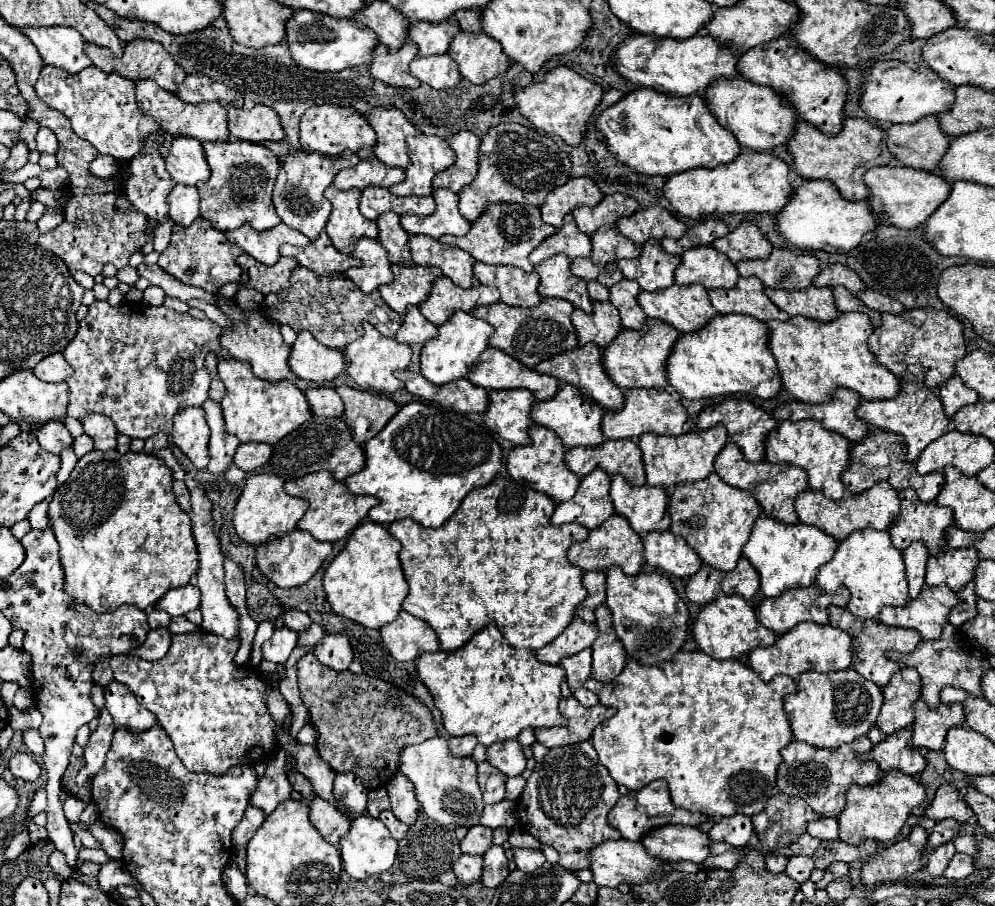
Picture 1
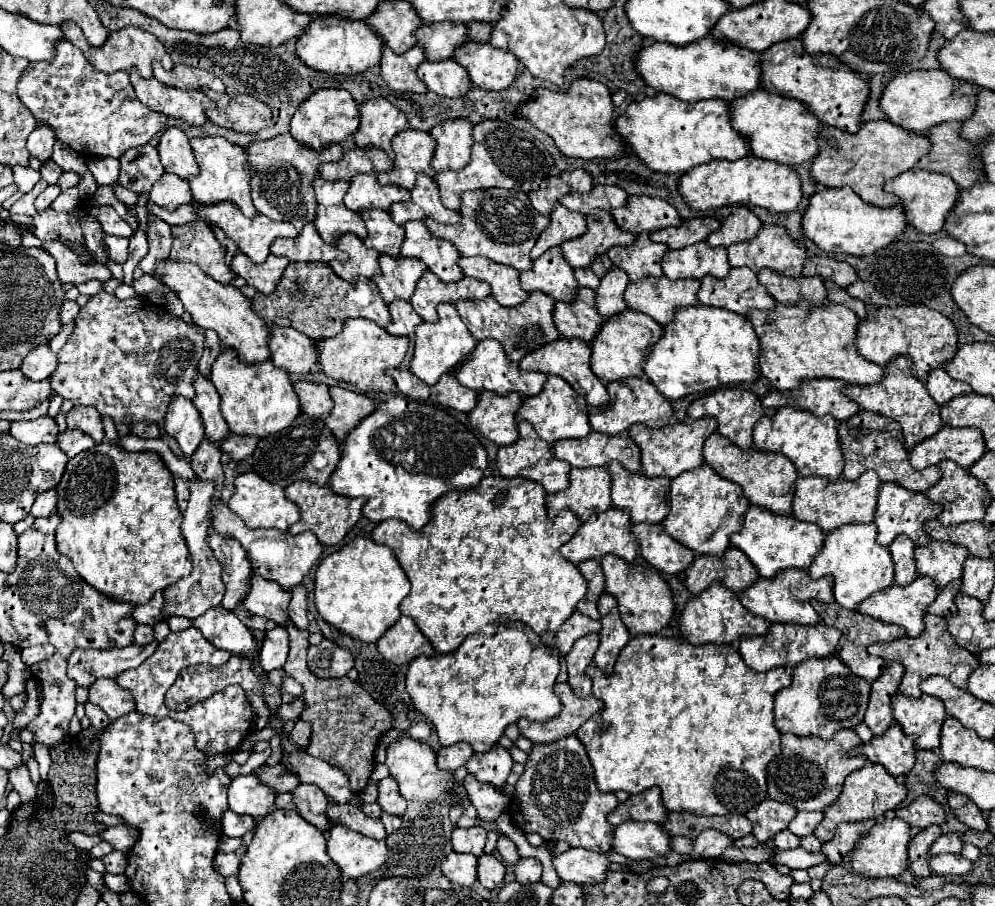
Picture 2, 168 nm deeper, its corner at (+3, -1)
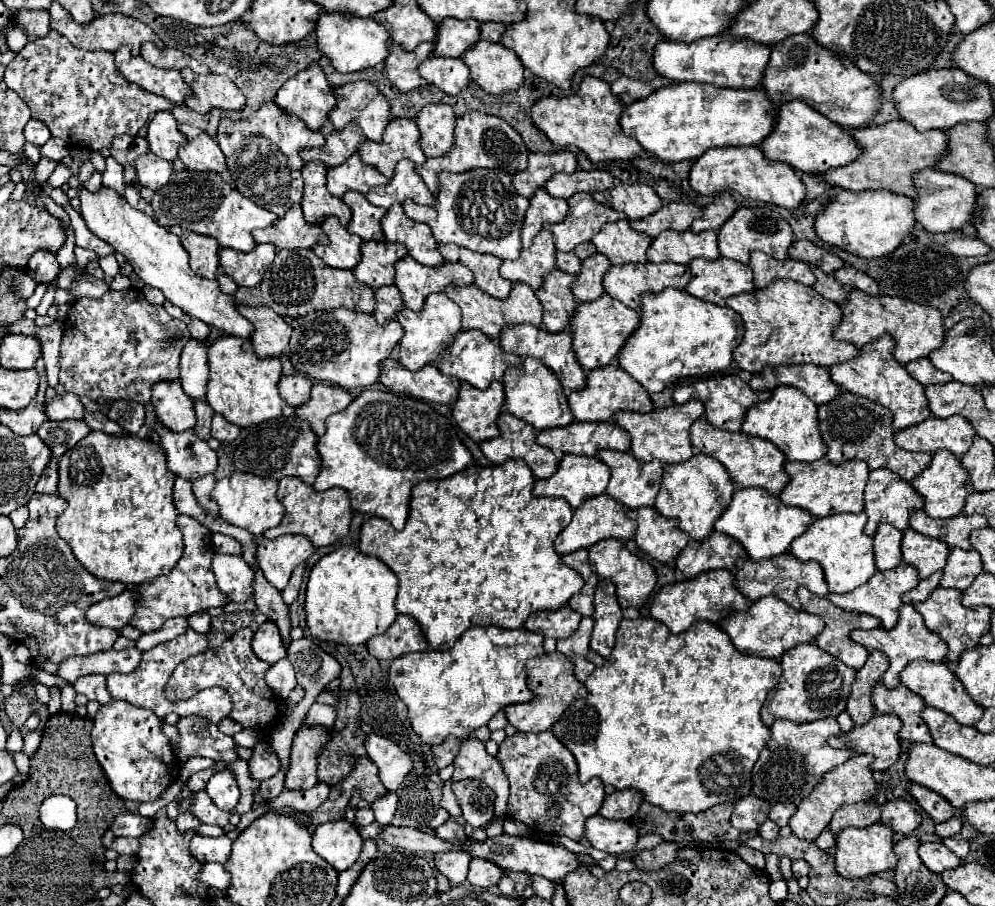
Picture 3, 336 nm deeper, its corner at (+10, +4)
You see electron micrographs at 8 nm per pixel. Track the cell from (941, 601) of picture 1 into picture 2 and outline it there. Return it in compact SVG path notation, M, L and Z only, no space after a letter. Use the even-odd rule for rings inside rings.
M919 576L915 578L909 586L891 586L887 590L881 590L879 594L873 594L869 596L865 602L859 604L859 612L861 614L867 614L875 620L881 620L881 622L889 622L889 624L899 624L907 630L907 636L917 636L921 634L921 630L925 630L923 626L923 616L927 612L927 608L931 606L931 602L935 602L937 598L937 586L931 578L927 576Z

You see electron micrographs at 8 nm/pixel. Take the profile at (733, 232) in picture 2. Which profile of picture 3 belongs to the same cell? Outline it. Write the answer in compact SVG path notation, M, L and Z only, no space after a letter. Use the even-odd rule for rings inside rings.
M728 191L720 193L714 197L714 201L710 205L704 207L704 215L694 221L694 225L690 225L690 229L694 233L700 233L700 231L706 231L706 229L714 229L718 231L722 227L722 223L736 211L736 201L732 199L732 195Z

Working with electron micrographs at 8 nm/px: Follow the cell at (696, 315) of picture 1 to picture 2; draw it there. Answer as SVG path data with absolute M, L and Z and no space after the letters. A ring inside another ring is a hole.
M661 276L659 280L641 278L637 282L631 282L631 286L627 286L625 302L631 310L649 314L655 322L665 326L665 324L673 322L677 308L681 308L681 306L699 306L697 290L699 290L699 280L669 280L665 276Z

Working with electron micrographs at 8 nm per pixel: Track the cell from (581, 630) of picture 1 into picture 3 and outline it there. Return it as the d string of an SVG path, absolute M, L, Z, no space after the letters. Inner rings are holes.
M568 605L556 609L556 611L538 611L532 613L524 627L532 633L542 633L544 637L552 637L552 639L564 639L570 637L580 623L582 615L574 613L572 609L568 609Z

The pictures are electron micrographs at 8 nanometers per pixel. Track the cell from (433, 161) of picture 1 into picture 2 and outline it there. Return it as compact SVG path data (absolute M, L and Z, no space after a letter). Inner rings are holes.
M405 130L393 138L393 152L395 152L395 166L389 174L379 174L381 184L395 184L405 190L413 190L417 174L425 172L433 176L435 170L431 168L431 158L435 154L435 142L429 132Z

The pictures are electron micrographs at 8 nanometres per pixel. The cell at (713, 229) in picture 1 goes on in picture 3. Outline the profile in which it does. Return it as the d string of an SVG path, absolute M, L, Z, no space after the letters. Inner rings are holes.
M666 203L650 217L630 221L634 231L646 233L648 237L658 237L662 231L688 231L692 221L702 217L702 209L694 203Z

